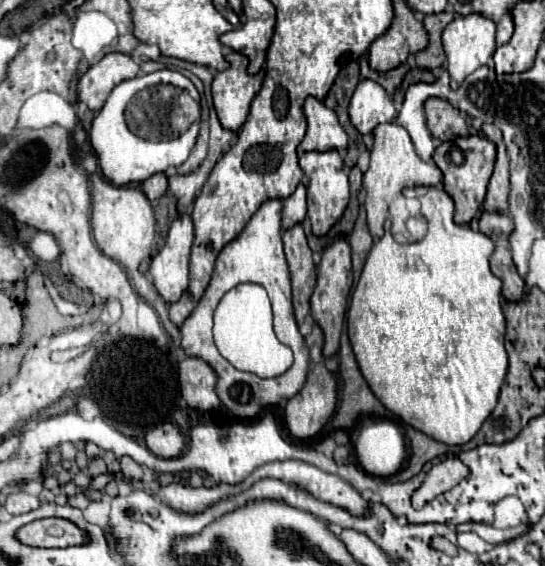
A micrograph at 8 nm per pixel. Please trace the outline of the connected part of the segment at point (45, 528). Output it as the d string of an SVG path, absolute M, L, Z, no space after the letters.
M45 518L25 524L19 528L17 538L23 544L39 548L67 548L89 542L87 532L65 518Z

